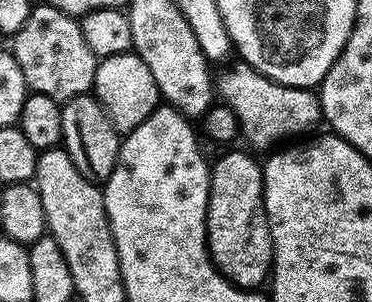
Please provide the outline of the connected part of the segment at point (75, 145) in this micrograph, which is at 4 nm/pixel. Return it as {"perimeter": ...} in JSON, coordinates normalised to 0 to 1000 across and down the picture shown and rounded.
{"perimeter":[[[212,301],[167,334],[167,427],[167,470],[194,497],[210,526],[210,546],[245,593],[285,599],[306,560],[317,560],[317,520],[328,520],[339,447],[317,427],[266,301]]]}

